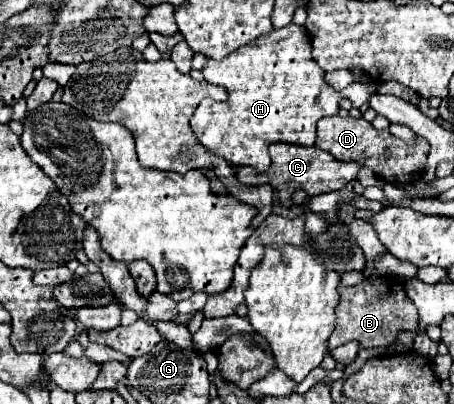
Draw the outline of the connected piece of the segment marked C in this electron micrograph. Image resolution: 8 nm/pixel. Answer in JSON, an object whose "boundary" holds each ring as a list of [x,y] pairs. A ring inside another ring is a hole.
{"boundary":[[[273,143],[269,147],[269,153],[271,153],[271,167],[267,173],[259,173],[253,167],[241,167],[237,169],[237,179],[247,187],[271,185],[273,189],[277,189],[283,207],[293,205],[291,195],[297,189],[303,189],[309,197],[329,193],[329,191],[339,191],[349,181],[357,179],[357,173],[361,169],[361,163],[341,163],[333,159],[333,155],[329,155],[327,151],[321,151],[319,147],[297,147],[297,145],[287,145],[287,143]]]}

